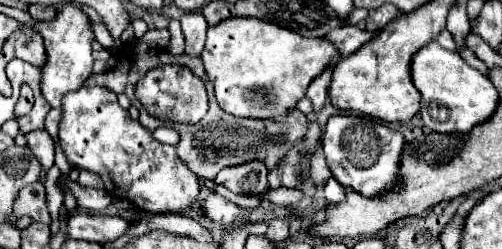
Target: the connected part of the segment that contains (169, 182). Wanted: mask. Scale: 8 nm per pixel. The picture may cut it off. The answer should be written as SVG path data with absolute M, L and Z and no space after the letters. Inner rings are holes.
M80 88L68 92L62 102L60 146L70 166L90 170L104 180L106 192L132 202L148 212L182 212L198 200L198 178L192 174L170 144L158 142L152 132L134 122L118 104L118 96L106 88Z

